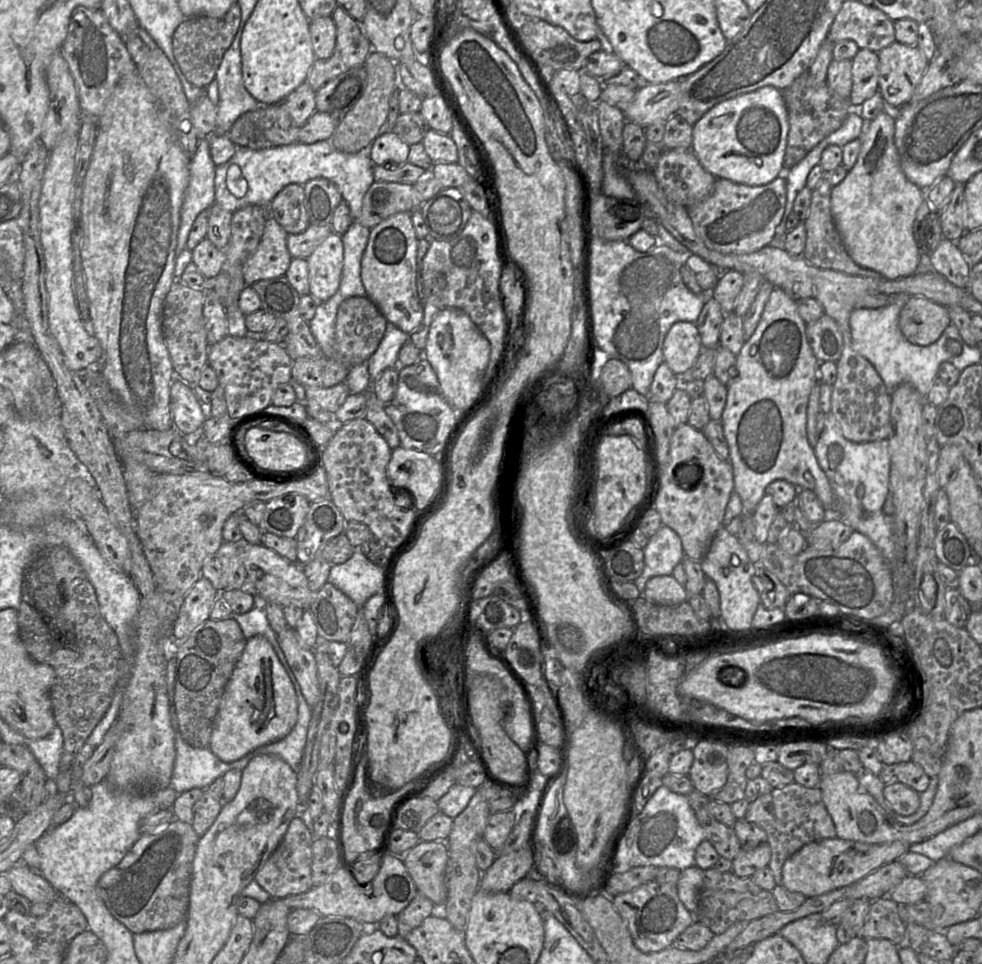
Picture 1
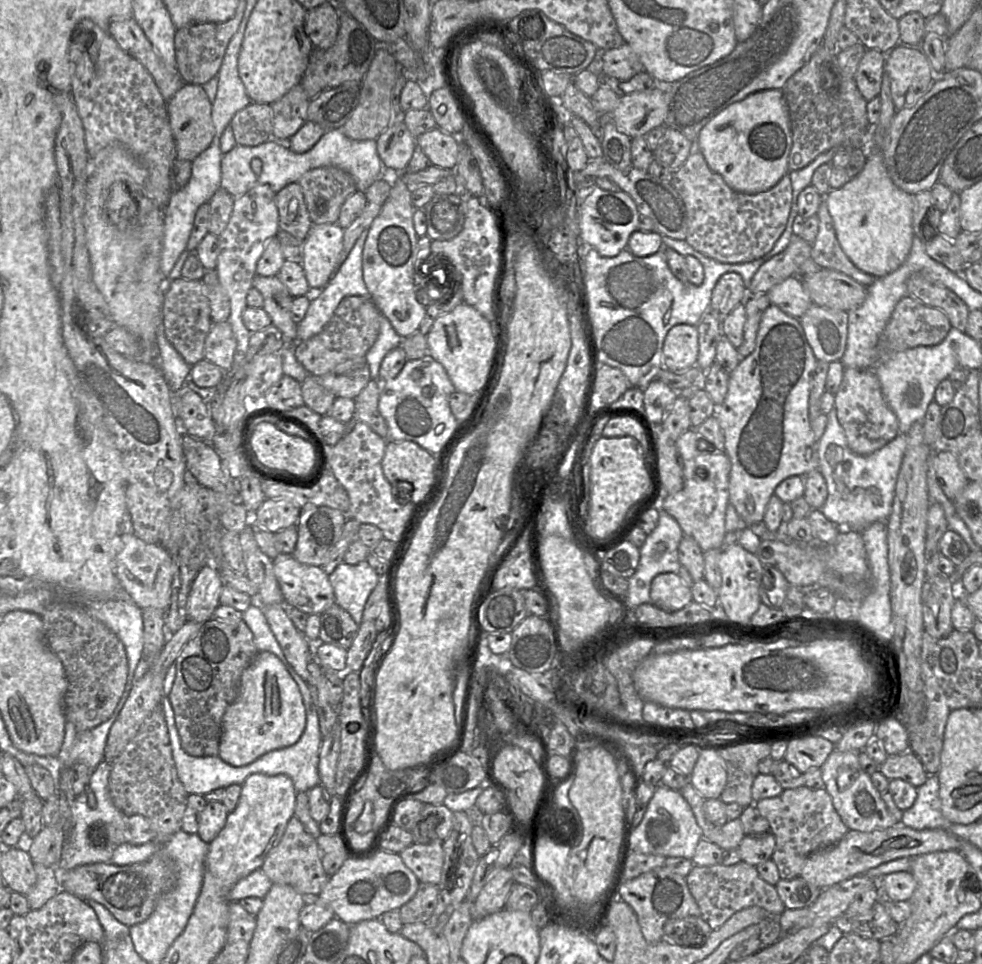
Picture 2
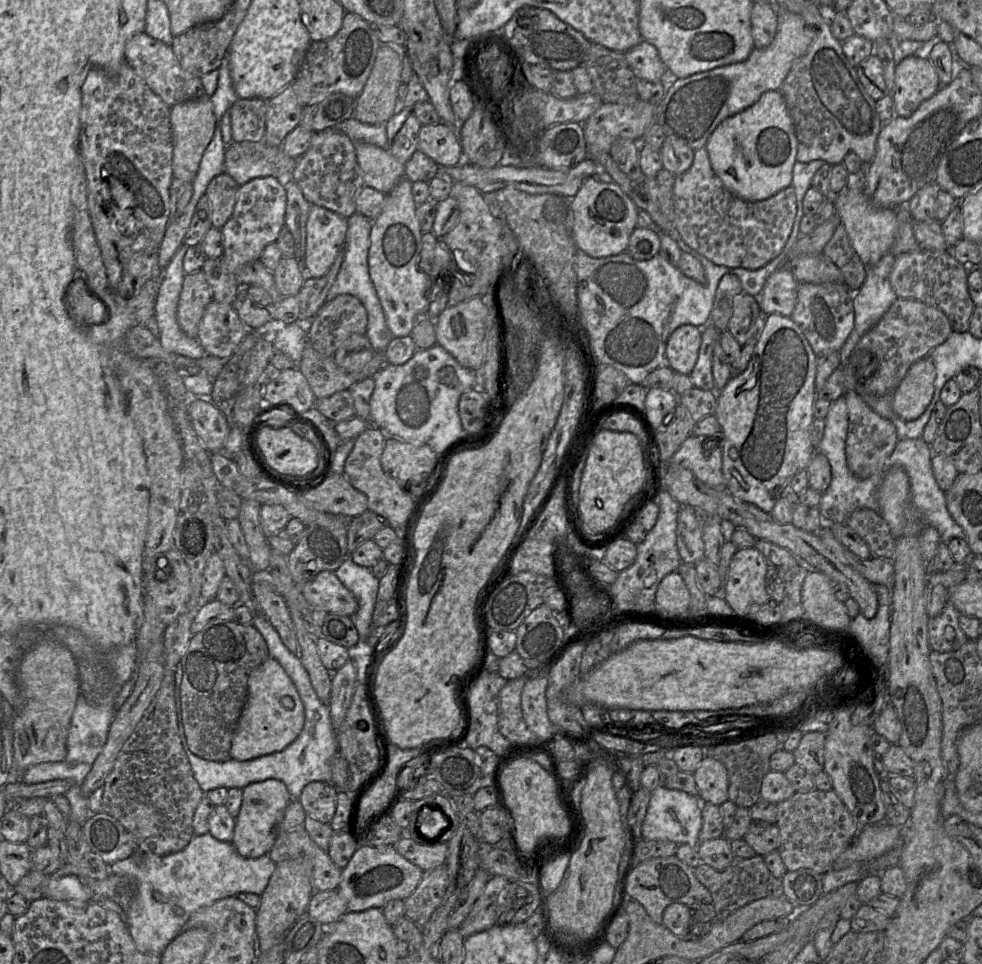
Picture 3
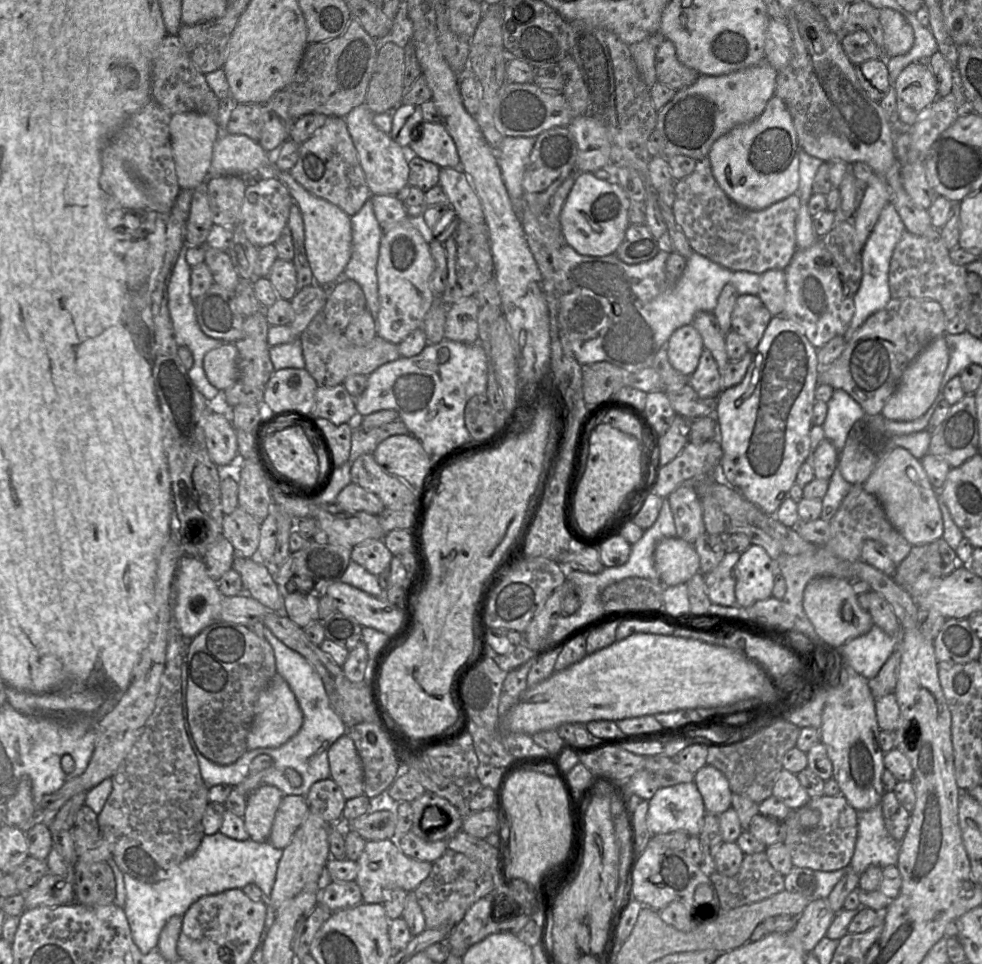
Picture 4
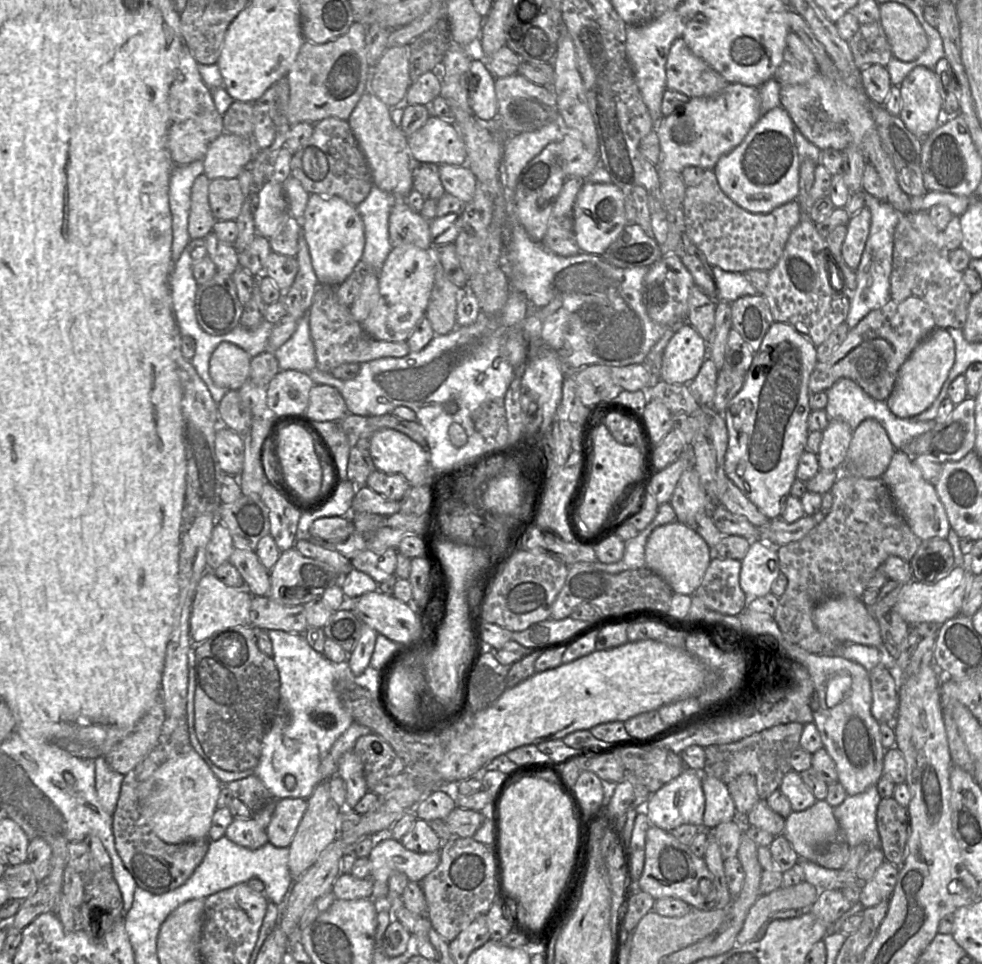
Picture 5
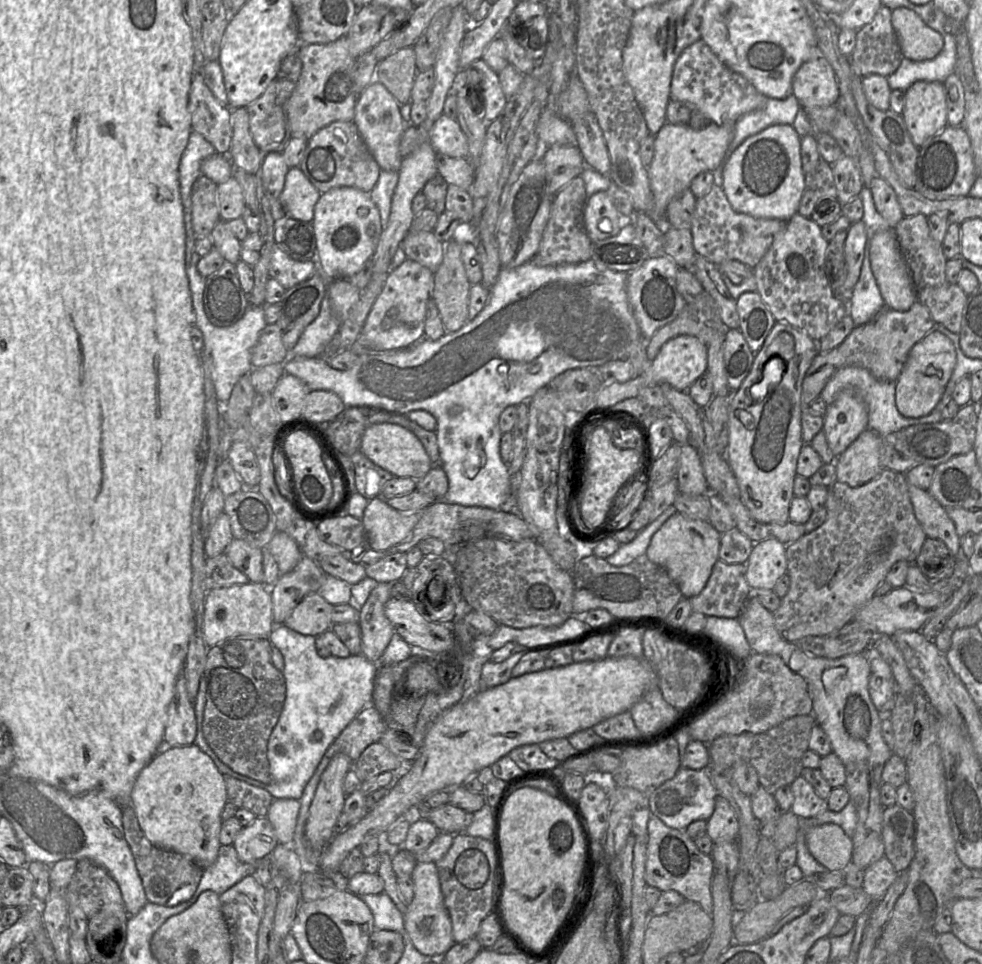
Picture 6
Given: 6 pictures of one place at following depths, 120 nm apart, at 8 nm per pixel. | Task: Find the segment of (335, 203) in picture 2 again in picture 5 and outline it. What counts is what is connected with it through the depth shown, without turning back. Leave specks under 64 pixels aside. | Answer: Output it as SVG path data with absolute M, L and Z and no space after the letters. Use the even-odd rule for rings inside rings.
M328 117L314 124L311 137L292 156L291 175L301 182L309 194L337 196L354 206L358 206L368 196L373 186L367 160L347 120L335 117Z

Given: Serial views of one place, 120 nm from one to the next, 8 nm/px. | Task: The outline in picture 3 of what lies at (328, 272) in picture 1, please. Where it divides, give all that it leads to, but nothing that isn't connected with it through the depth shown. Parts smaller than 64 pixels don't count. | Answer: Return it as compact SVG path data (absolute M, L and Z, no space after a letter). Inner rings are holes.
M310 206L304 260L307 277L320 278L328 272L343 248L347 219L324 207Z

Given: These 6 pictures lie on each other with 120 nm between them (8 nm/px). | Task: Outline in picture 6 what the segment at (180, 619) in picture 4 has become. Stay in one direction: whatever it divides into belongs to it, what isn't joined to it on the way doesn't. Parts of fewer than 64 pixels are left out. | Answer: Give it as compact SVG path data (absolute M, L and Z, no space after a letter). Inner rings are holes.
M260 583L235 584L229 587L211 587L205 598L203 635L208 647L236 636L268 638L276 624L270 587Z

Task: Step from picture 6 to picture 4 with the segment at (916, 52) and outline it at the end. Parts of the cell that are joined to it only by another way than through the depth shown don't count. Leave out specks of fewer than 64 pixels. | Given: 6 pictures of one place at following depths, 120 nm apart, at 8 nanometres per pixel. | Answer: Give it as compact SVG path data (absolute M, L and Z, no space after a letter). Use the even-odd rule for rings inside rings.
M891 8L879 9L883 28L883 59L907 53L914 43L914 31L904 15Z

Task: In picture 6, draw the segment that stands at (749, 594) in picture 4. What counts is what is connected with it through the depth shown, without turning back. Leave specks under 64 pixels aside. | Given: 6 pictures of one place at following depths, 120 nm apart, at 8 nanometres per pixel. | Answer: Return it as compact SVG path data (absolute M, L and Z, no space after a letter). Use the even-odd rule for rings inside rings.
M776 538L754 543L746 565L746 581L753 592L773 590L787 571L786 545Z

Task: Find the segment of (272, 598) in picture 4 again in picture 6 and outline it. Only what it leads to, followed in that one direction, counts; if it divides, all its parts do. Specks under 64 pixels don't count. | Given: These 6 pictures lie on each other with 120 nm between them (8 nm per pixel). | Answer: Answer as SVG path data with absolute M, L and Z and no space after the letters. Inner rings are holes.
M234 538L225 554L233 566L248 577L249 582L263 584L263 549Z

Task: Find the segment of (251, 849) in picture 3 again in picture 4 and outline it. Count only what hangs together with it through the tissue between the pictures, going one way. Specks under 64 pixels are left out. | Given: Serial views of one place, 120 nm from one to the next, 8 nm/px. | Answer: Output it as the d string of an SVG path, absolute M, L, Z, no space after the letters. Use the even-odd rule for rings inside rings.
M267 784L247 796L243 820L250 840L267 841L283 796L278 788Z

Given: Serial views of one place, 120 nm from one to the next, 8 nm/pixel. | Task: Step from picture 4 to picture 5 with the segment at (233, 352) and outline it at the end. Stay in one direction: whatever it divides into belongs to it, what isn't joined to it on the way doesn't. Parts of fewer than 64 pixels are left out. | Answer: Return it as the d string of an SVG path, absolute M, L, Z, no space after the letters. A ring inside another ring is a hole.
M220 343L211 355L209 373L216 386L239 390L250 375L249 354L237 345Z

